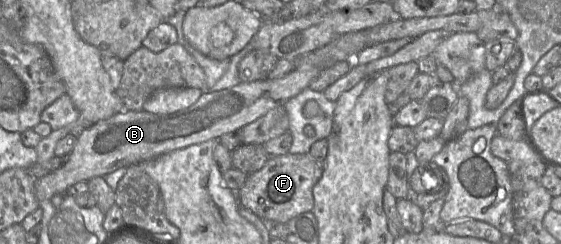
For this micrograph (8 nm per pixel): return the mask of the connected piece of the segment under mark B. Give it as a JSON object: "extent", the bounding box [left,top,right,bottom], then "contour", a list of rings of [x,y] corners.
{"extent":[35,61,336,205],"contour":[[[329,61],[314,66],[295,68],[294,71],[279,79],[264,79],[239,84],[220,91],[204,92],[190,107],[170,113],[154,114],[146,111],[122,111],[108,119],[101,120],[77,135],[73,150],[68,155],[67,162],[59,169],[39,178],[35,182],[35,195],[39,205],[50,202],[52,198],[62,196],[66,189],[77,182],[88,181],[93,177],[103,177],[119,168],[128,168],[133,164],[153,159],[162,154],[199,144],[210,139],[219,139],[223,134],[241,129],[265,115],[268,111],[283,106],[289,99],[307,89],[319,73],[336,63]]]}

